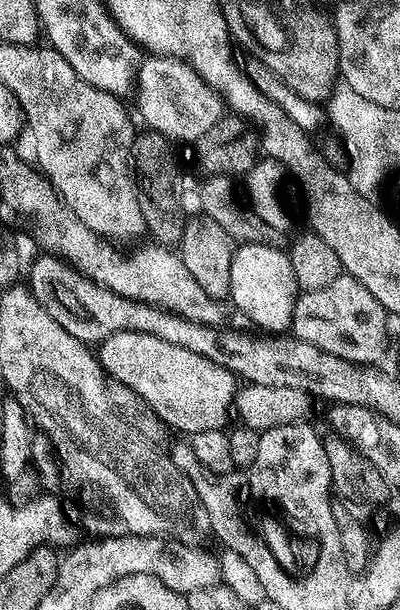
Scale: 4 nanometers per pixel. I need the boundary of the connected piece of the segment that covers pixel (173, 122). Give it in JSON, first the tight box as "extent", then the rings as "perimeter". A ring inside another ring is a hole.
{"extent":[135,55,223,143],"perimeter":[[[149,55],[140,62],[135,76],[135,97],[137,93],[137,109],[146,121],[148,128],[154,133],[161,133],[174,142],[188,141],[194,143],[210,127],[215,127],[223,116],[223,102],[217,92],[206,83],[196,71],[185,61],[176,61],[173,57]]]}

